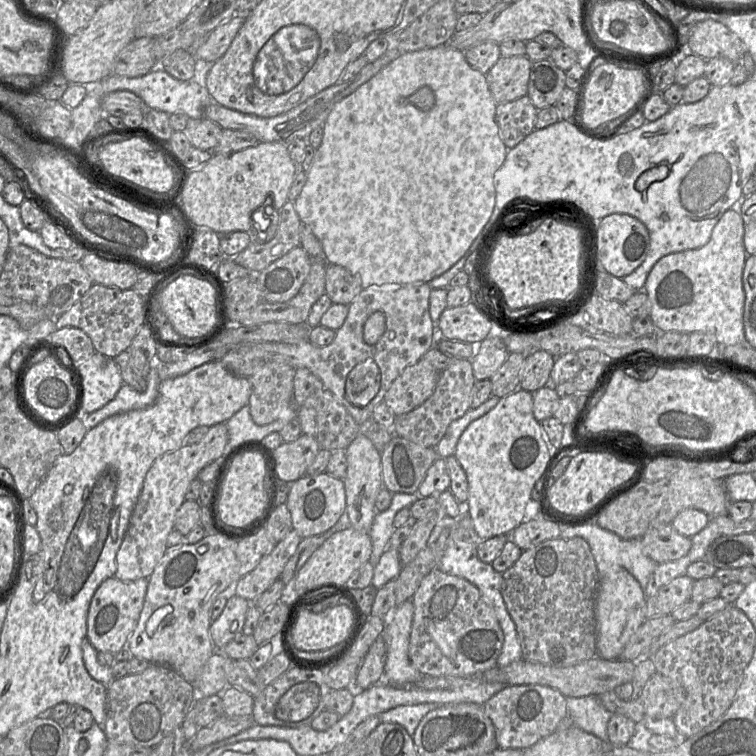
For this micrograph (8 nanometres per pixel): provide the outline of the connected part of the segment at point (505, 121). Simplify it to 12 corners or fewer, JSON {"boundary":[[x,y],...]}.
{"boundary":[[528,95],[498,103],[504,144],[515,147],[534,129],[538,109]]}

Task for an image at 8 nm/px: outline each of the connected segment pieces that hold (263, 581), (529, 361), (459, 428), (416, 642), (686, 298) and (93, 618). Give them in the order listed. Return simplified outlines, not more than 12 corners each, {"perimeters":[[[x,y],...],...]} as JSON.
{"perimeters":[[[290,530],[235,594],[255,601],[279,579],[301,539]],[[526,356],[520,388],[533,393],[550,384],[555,357]],[[491,395],[451,422],[435,447],[441,458],[453,456],[467,426],[488,413],[500,399]],[[469,581],[420,582],[409,658],[423,676],[497,666],[503,633]],[[743,219],[659,259],[643,288],[656,331],[746,342]],[[148,578],[106,579],[86,638],[117,654],[137,626]]]}

